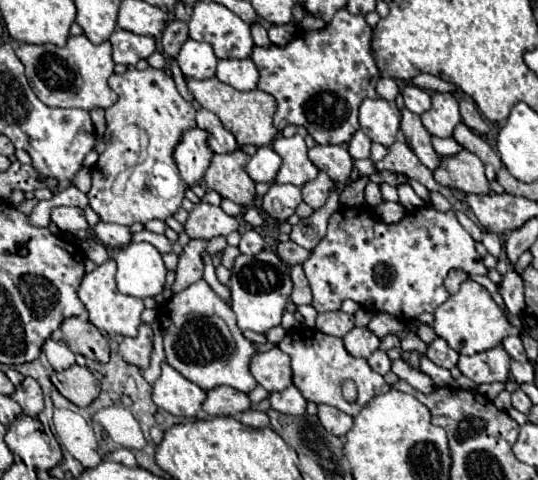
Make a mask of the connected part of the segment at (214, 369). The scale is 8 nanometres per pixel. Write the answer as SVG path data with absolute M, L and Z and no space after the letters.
M199 280L175 294L163 306L159 322L163 328L167 362L203 390L211 390L215 386L231 386L241 392L251 392L257 386L249 372L249 360L255 354L255 348L243 338L239 338L235 344L227 322L217 314L217 304L227 302L223 302L205 280Z

